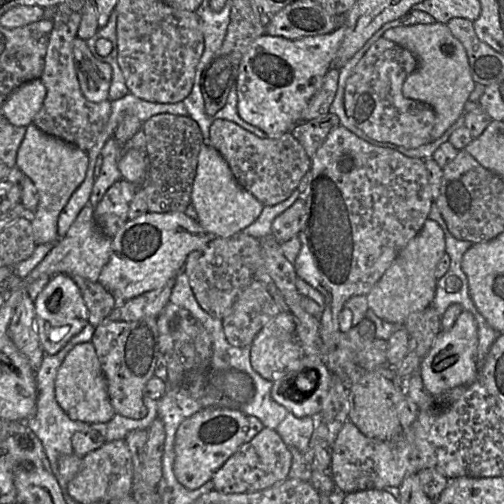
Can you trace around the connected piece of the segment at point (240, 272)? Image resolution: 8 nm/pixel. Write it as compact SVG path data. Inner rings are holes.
M241 232L229 238L215 237L193 251L187 257L182 271L188 276L191 289L202 309L212 317L223 320L239 295L254 279L255 271L261 264L259 239Z

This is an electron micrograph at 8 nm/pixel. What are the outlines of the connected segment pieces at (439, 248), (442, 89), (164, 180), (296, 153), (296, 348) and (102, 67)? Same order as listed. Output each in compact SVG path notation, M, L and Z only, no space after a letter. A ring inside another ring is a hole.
M427 219L420 232L401 250L396 260L366 295L369 309L382 320L403 325L412 313L430 306L438 280L435 271L444 254L444 232L437 222Z
M438 22L390 28L384 32L383 38L409 50L417 58L418 67L403 82L402 94L432 107L436 120L431 141L438 139L460 117L476 86L463 44L453 36L447 24Z
M158 114L144 121L145 148L149 157L147 179L141 184L146 194L148 211L153 213L183 212L191 205L198 155L204 145L197 122L189 116Z
M216 119L209 134L210 146L226 160L237 182L263 206L276 205L289 198L311 169L311 158L289 132L277 138L260 139L231 121Z
M287 312L279 313L255 336L250 345L250 362L263 378L276 381L303 355L295 323Z
M79 38L74 40L73 55L77 78L86 99L94 103L108 100L111 66L96 59L86 41Z

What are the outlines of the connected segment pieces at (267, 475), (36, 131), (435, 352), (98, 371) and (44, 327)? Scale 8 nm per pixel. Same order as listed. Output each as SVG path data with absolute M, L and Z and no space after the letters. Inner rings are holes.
M264 427L252 440L245 442L212 477L214 490L223 494L261 491L288 479L292 454L276 430Z
M34 124L27 126L17 152L16 167L34 182L39 191L39 202L32 214L32 229L37 245L54 244L60 239L57 226L59 216L85 180L88 166L88 152L44 133Z
M463 310L449 330L442 330L435 338L427 355L421 359L419 373L426 390L438 395L451 388L470 384L478 376L476 353L478 344L477 324L473 315Z
M91 342L75 345L66 355L55 378L55 398L70 419L88 424L108 423L115 415L107 383Z
M55 274L35 299L35 325L46 354L54 355L89 324L89 311L81 290L66 274Z

